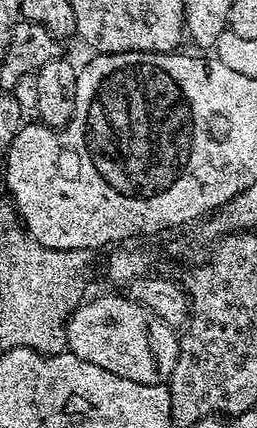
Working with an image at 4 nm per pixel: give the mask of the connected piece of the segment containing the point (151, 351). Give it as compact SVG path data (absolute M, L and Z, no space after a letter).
M127 295L82 301L65 323L65 344L68 352L103 367L103 371L111 371L111 375L119 375L119 379L148 385L168 382L181 346L171 326Z

